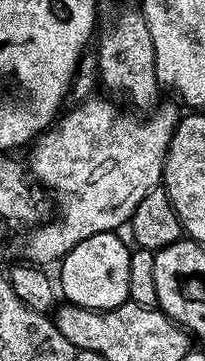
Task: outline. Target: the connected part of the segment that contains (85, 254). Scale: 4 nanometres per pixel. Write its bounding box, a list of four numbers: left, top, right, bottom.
[57,231,132,309]

